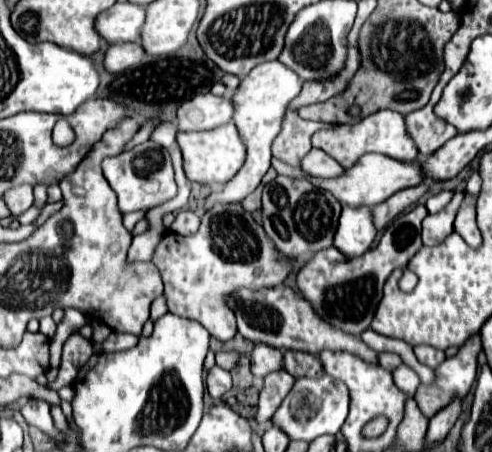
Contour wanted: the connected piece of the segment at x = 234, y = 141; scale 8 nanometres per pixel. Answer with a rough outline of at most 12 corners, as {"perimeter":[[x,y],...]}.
{"perimeter":[[234,123],[180,131],[186,177],[230,181],[246,147]]}

